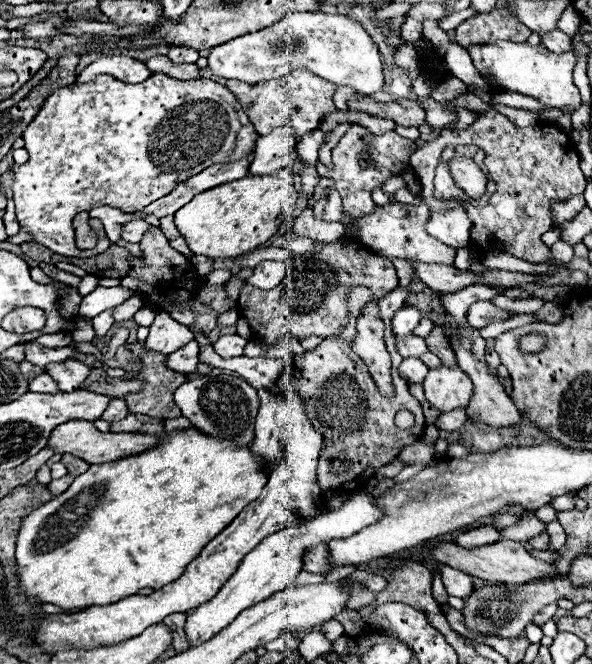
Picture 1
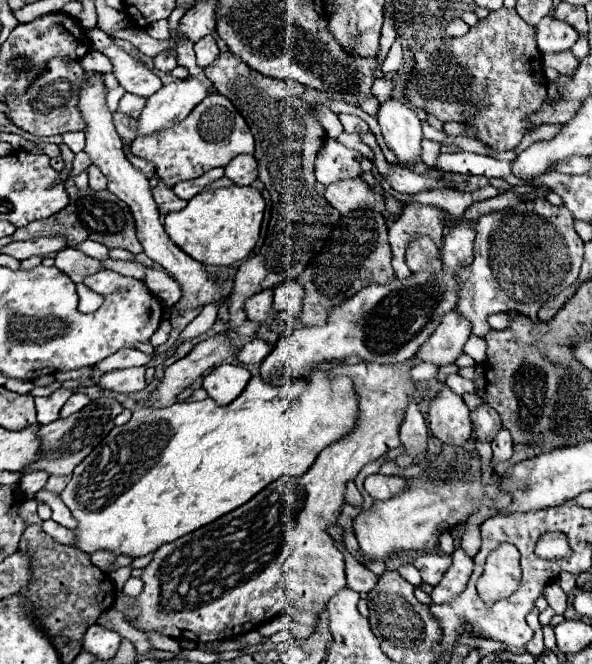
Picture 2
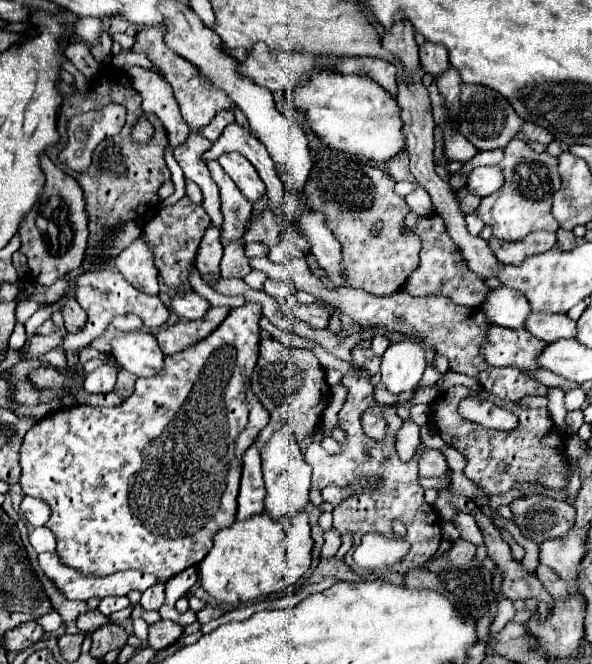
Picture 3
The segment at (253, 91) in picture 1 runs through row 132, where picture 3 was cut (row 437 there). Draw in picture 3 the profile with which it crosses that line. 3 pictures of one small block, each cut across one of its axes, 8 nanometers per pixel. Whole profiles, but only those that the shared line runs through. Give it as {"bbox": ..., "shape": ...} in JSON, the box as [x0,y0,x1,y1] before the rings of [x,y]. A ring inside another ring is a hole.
{"bbox":[252,338,330,448],"shape":[[[278,338],[260,340],[260,356],[252,374],[252,390],[262,402],[262,406],[270,412],[270,422],[256,440],[258,448],[262,448],[264,442],[270,438],[270,434],[274,434],[274,430],[278,430],[286,422],[292,426],[298,442],[314,434],[314,430],[322,420],[322,412],[330,400],[330,386],[326,384],[326,372],[320,366],[318,358],[312,354],[312,350],[288,348]]]}

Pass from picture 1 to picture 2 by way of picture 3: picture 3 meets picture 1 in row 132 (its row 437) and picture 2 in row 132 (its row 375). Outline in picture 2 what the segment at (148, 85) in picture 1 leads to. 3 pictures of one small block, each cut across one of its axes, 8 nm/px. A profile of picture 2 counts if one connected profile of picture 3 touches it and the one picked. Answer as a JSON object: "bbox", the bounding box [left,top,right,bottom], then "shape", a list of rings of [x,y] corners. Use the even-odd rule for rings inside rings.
{"bbox":[132,94,254,186],"shape":[[[210,94],[204,98],[186,120],[156,132],[152,136],[142,136],[132,142],[132,152],[156,166],[158,178],[166,186],[174,186],[186,178],[198,178],[212,168],[226,166],[238,154],[254,154],[254,138],[246,120],[238,114],[234,104],[222,94]]]}

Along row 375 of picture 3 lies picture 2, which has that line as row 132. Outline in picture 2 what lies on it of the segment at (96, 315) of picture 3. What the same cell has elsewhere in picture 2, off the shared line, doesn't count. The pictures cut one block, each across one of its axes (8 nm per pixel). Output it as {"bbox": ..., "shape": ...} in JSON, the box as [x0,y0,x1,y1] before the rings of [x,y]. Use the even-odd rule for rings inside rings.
{"bbox":[66,132,84,154],"shape":[[[66,132],[66,146],[78,154],[84,150],[84,132]]]}

